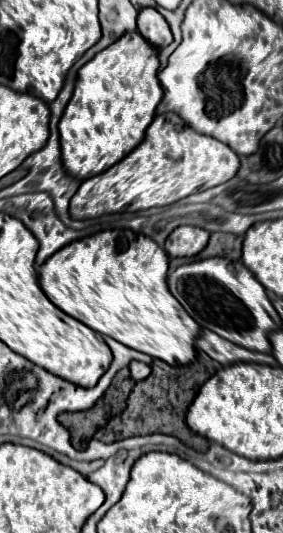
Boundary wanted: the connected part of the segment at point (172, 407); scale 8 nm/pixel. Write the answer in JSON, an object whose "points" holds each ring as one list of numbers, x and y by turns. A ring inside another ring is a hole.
{"points":[[206,352,202,354,198,354,198,360,196,360,196,372,194,372,194,364,188,364,188,366,170,366,170,364,166,364,166,362,162,362,162,360,154,360,154,364,152,364,152,374,146,378,146,380,142,380,142,382,136,382,136,386,134,386,134,390,132,390,132,394,130,394,130,398,128,398,128,406,126,406,126,410,122,412,122,416,120,416,120,420,117,420,116,424,109,424,105,426,105,438,104,441,106,443,115,442,118,440,122,440,131,436,138,436,138,434,154,434,154,432,162,432,162,434,170,434,170,436,176,436,178,440,182,440,186,446,190,446,190,448,194,448,194,450,198,450,198,452,206,452,208,450,208,440,206,438,202,438,202,436,196,436,188,426,186,426,186,410,188,410,188,406,192,404,192,400,194,400,194,374,196,374,196,394,198,394,198,390,200,390,200,386,214,374,214,372,218,372,222,366,216,362,216,360,210,360,210,356,206,356]]}

